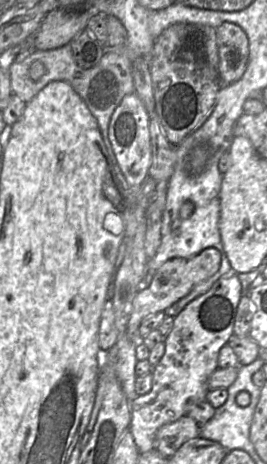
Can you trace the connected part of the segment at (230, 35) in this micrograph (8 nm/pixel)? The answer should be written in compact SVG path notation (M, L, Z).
M230 22L216 29L219 66L218 75L222 86L238 81L248 65L249 40L244 30Z

